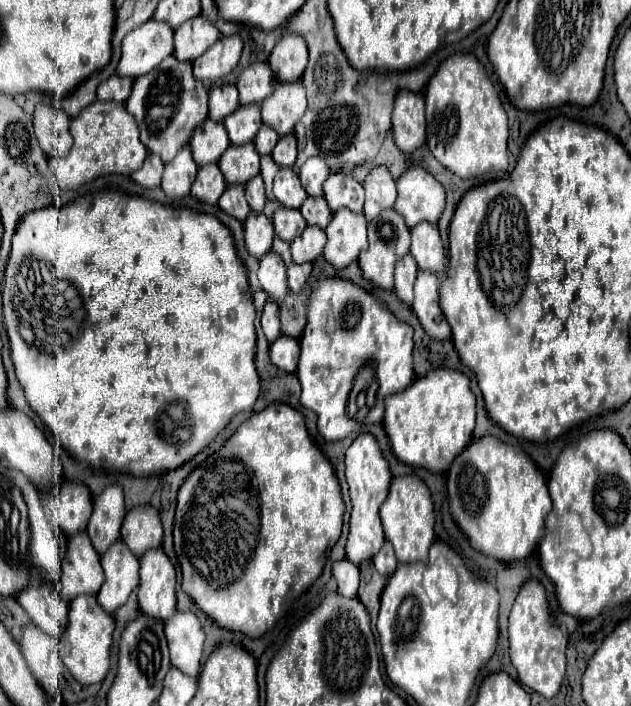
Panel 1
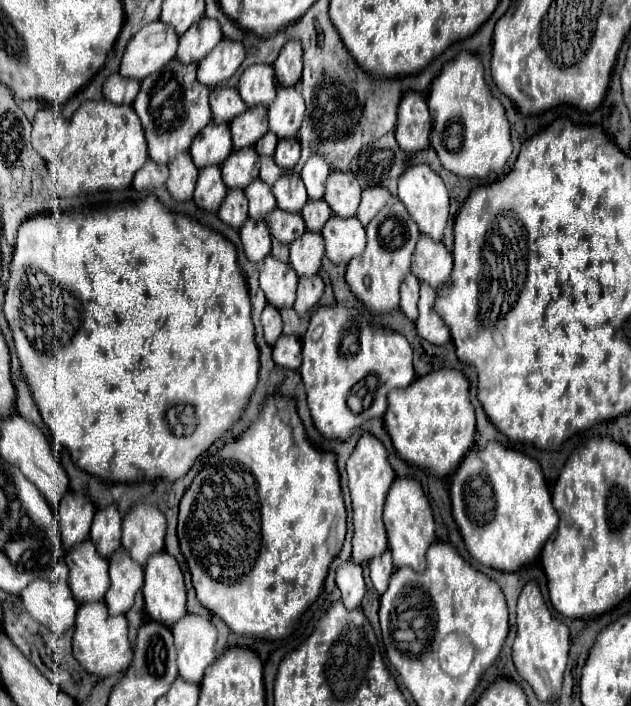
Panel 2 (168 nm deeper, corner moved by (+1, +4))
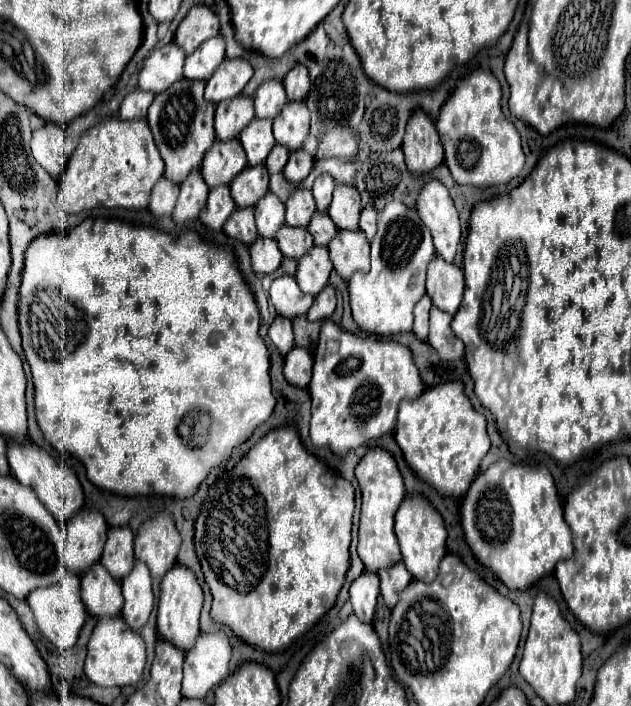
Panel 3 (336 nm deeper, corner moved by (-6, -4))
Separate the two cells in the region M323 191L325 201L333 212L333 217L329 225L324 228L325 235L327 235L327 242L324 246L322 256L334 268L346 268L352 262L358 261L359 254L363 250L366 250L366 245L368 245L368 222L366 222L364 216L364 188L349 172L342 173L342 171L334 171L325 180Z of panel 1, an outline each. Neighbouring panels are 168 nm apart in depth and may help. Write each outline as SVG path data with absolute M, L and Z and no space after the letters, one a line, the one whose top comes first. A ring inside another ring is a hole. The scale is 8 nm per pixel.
M334 171L323 184L325 201L333 213L341 208L364 213L364 188L349 172Z
M341 208L333 213L324 231L327 242L322 256L336 269L346 268L358 261L359 254L368 245L368 222L364 213L356 214Z

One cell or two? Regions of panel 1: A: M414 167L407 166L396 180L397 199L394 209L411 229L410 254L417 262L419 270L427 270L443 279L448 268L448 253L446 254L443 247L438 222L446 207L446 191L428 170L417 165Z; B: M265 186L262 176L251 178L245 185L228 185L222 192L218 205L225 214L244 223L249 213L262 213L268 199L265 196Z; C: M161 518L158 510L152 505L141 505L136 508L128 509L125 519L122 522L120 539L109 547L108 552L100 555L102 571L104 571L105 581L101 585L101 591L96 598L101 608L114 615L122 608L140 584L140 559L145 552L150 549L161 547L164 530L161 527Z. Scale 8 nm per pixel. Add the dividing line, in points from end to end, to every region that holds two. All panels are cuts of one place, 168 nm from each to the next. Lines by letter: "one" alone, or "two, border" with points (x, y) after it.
A: two, border (437, 225), (429, 221), (421, 221), (411, 229)
B: two, border (244, 185), (244, 198), (247, 201), (248, 207), (252, 210)
C: two, border (120, 538), (132, 553), (140, 558)

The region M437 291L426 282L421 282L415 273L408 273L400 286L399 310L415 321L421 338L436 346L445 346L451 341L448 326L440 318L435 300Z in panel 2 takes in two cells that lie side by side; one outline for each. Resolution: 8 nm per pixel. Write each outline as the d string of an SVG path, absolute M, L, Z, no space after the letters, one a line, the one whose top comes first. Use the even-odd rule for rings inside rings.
M408 273L400 286L399 310L402 310L405 316L412 321L417 320L419 316L418 302L420 284L421 280L417 278L415 273Z
M421 282L418 302L419 316L415 320L415 327L420 337L430 344L445 346L451 341L451 335L448 326L446 326L436 310L436 298L437 291L426 282Z

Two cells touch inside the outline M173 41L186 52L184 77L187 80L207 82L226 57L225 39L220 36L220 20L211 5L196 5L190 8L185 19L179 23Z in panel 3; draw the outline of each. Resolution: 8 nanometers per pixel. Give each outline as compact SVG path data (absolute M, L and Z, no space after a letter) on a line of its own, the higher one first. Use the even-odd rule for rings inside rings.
M196 5L190 8L185 19L179 23L173 41L186 52L186 55L190 55L207 40L218 35L220 20L211 5Z
M218 35L214 36L214 39L207 40L193 54L186 55L185 79L207 82L225 59L225 48L225 39Z

